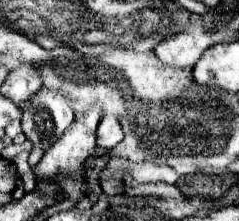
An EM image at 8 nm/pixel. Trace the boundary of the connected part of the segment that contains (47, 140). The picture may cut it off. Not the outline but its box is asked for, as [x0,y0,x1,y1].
[22,90,74,152]

